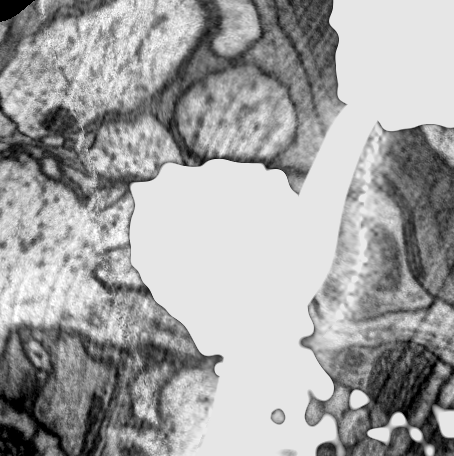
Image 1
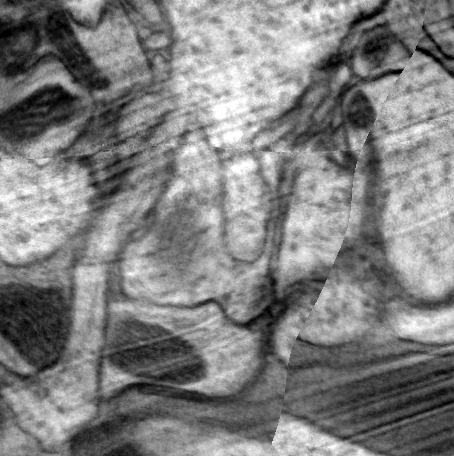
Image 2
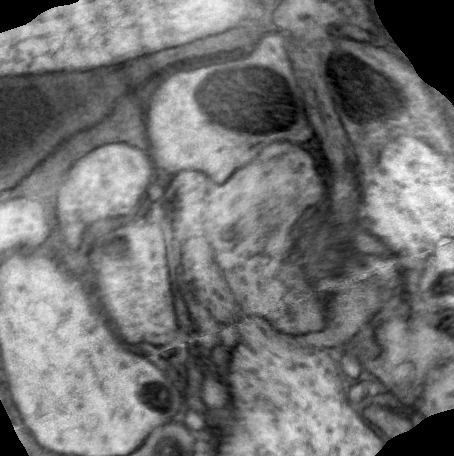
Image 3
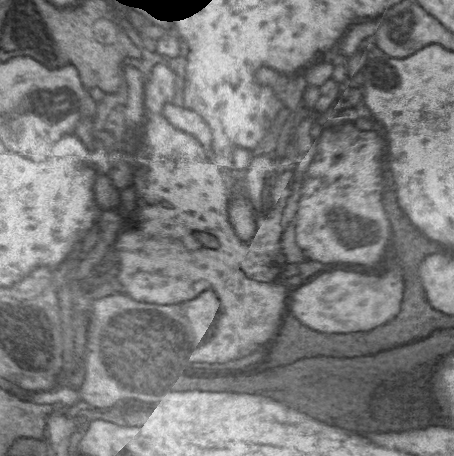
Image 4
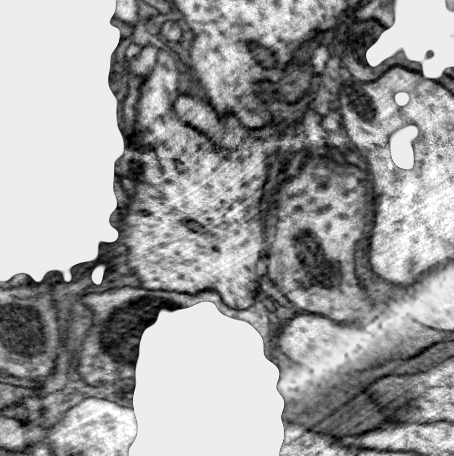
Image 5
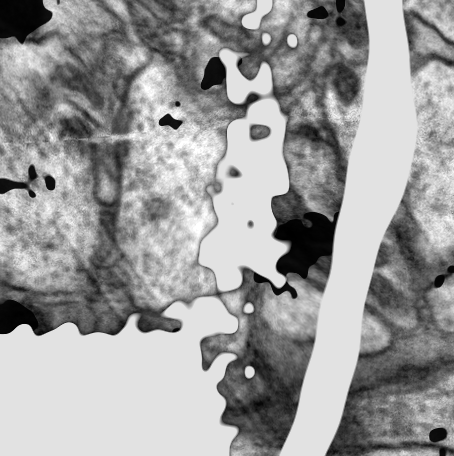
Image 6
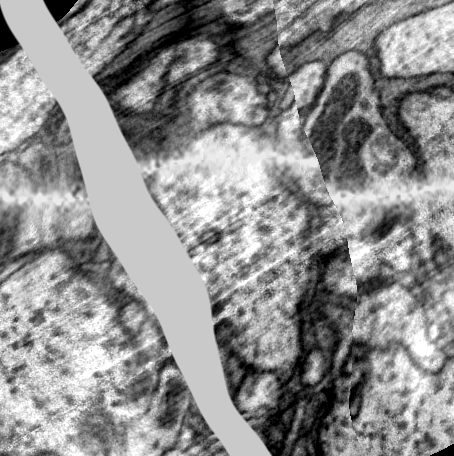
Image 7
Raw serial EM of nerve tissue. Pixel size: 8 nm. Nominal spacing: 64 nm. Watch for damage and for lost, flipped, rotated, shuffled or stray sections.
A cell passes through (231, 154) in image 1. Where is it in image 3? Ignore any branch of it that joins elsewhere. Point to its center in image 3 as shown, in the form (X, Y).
(104, 186)

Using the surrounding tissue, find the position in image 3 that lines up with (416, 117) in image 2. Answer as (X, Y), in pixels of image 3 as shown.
(94, 390)

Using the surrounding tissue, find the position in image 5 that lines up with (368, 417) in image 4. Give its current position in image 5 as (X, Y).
(382, 421)

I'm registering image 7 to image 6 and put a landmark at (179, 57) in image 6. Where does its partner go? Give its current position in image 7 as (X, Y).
(306, 355)

